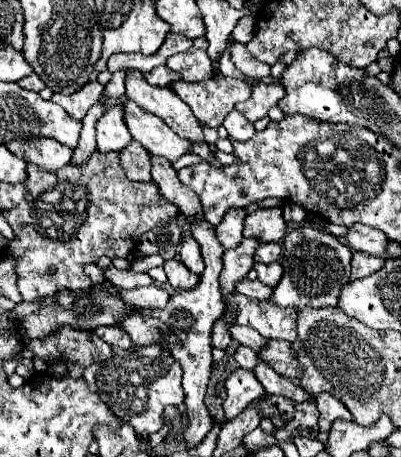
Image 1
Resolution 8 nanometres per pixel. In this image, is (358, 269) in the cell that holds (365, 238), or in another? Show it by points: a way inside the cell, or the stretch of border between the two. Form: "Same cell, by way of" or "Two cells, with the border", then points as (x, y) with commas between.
Two cells, with the border (353, 251), (358, 251), (361, 253), (366, 253), (367, 255), (374, 255), (375, 257), (382, 257), (383, 259), (386, 259)

